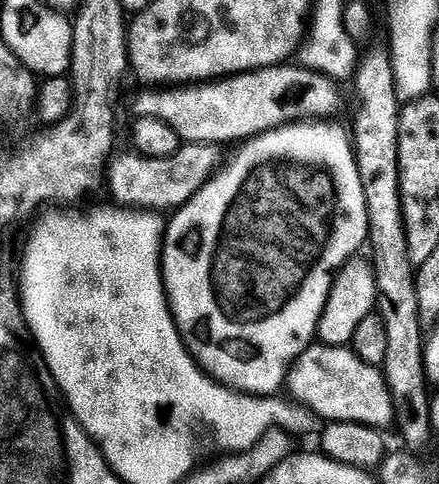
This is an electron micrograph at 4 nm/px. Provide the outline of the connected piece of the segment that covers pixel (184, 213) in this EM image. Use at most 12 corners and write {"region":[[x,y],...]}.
{"region":[[353,136],[247,140],[171,216],[193,358],[272,397],[369,242]]}

